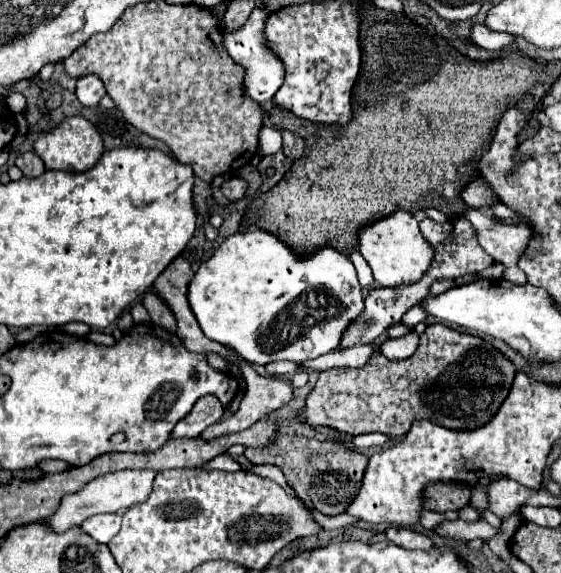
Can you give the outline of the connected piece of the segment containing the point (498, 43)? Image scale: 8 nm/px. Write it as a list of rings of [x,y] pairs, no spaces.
[[[473,25],[471,27],[471,39],[483,47],[483,49],[491,49],[491,51],[499,51],[505,47],[511,47],[514,42],[514,36],[506,32],[489,31],[485,25]]]

